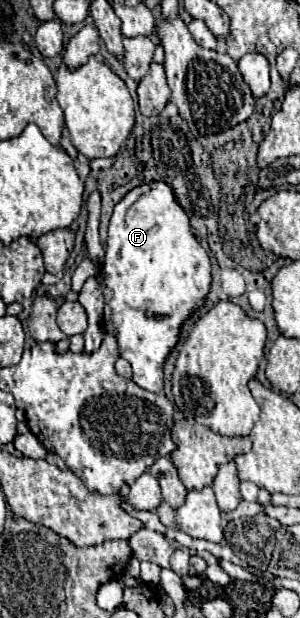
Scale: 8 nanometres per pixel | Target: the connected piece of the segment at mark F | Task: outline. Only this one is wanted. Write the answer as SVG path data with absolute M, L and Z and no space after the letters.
M148 182L132 188L116 206L108 226L106 258L100 268L104 294L104 328L112 332L120 346L120 356L132 366L132 380L150 392L162 392L162 366L168 352L178 342L180 324L204 302L210 290L208 252L194 238L186 210L176 202L176 194L166 182Z

